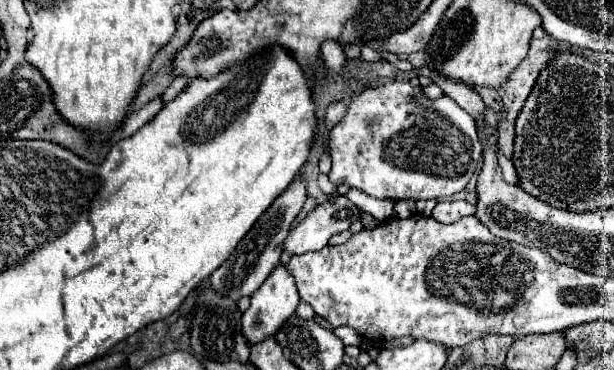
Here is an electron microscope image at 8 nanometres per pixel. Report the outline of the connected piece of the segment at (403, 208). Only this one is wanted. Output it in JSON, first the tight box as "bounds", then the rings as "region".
{"bounds":[395,200,415,218],"region":[[[397,200],[395,202],[395,216],[397,218],[409,218],[415,214],[415,202],[413,200]]]}

